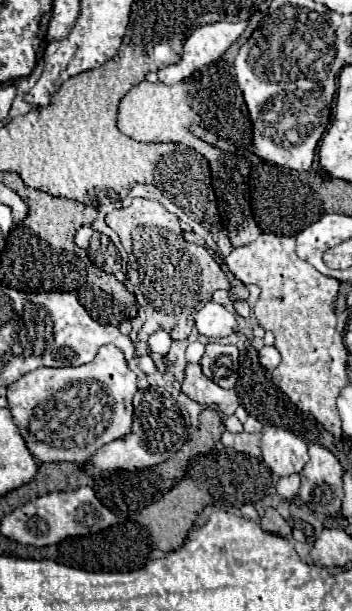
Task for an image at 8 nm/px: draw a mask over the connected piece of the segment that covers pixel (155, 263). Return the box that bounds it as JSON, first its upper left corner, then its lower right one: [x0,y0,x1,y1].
[105,197,231,341]

